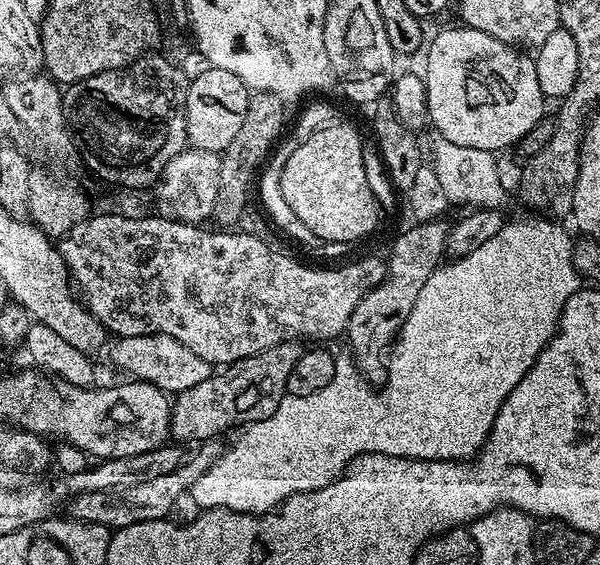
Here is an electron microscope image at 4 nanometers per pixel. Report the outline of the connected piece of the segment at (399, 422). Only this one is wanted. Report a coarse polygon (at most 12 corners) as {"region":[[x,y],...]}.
{"region":[[545,217],[424,281],[190,486],[264,515],[360,455],[477,456],[580,289]]}

